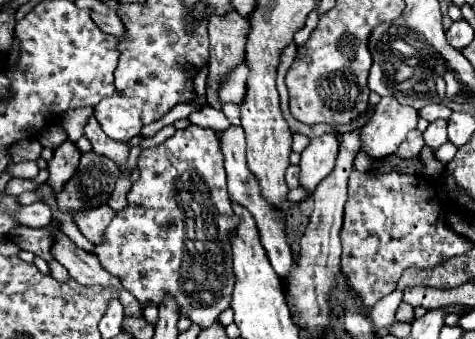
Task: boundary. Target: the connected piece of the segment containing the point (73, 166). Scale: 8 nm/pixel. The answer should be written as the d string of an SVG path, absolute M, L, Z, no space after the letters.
M66 139L66 141L54 151L52 161L48 163L50 179L48 179L46 183L52 185L56 193L62 189L62 185L64 185L64 183L74 175L74 171L78 169L80 157L82 157L82 153L76 151L76 145L74 145L70 139Z

